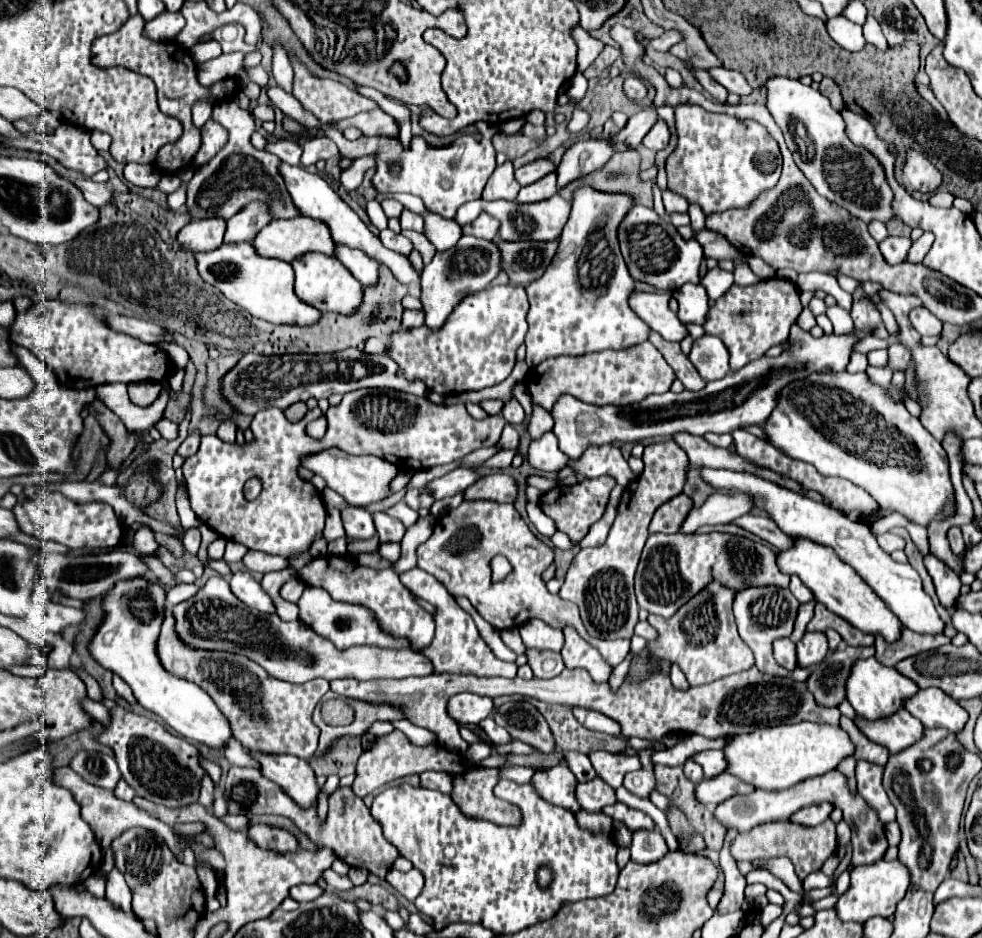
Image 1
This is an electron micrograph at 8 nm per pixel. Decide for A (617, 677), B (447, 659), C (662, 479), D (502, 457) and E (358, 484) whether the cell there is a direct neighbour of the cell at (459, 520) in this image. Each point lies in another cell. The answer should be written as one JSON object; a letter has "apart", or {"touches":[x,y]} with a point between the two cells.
{"A":{"touches":[623,659]},"B":{"touches":[437,579]},"C":{"touches":[583,622]},"D":"apart","E":"apart"}

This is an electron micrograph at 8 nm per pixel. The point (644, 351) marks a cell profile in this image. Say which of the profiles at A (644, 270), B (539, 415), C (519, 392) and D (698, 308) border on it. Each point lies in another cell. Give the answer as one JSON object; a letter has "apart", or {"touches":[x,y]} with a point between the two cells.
{"A":"apart","B":{"touches":[541,405]},"C":{"touches":[528,391]},"D":"apart"}

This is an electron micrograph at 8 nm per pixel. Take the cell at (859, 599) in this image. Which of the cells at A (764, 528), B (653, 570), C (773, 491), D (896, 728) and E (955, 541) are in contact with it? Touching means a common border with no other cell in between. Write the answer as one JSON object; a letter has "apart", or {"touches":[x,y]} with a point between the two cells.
{"A":{"touches":[788,547]},"B":{"touches":[779,567]},"C":{"touches":[855,573]},"D":"apart","E":"apart"}

